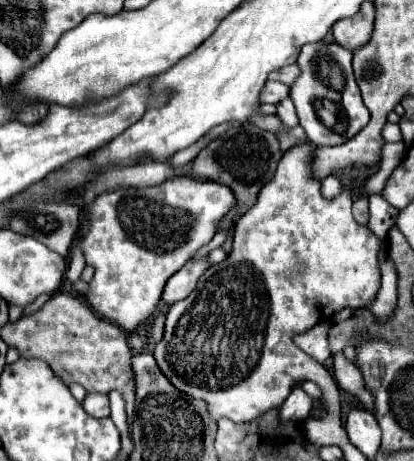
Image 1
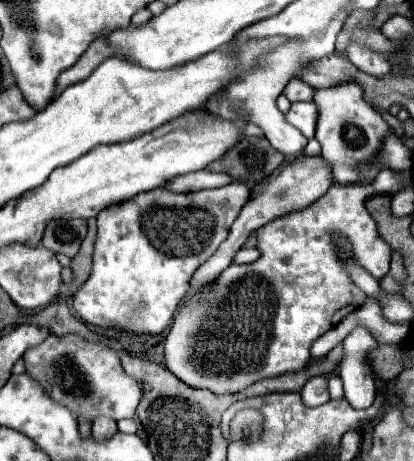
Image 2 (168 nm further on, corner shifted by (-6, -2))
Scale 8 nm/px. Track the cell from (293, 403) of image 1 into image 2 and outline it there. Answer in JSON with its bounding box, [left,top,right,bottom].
[301,376,329,408]

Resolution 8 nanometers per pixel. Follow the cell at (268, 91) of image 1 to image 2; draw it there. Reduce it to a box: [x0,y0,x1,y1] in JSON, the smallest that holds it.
[283,78,315,102]

